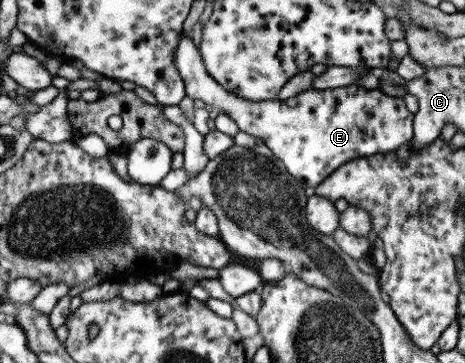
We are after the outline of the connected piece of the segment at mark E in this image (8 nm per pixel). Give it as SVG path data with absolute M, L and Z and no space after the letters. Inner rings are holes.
M179 38L179 43L174 49L174 67L177 68L185 86L185 96L191 99L199 99L203 104L223 111L238 127L238 131L247 132L247 135L259 137L263 145L271 151L285 168L285 171L303 184L304 188L314 188L321 183L334 169L342 163L367 157L373 154L382 154L396 150L399 145L409 143L412 139L412 118L414 114L405 108L403 96L391 96L380 89L369 89L351 84L345 87L316 90L309 88L285 101L268 100L251 102L225 91L204 69L200 53L197 52L193 42Z

